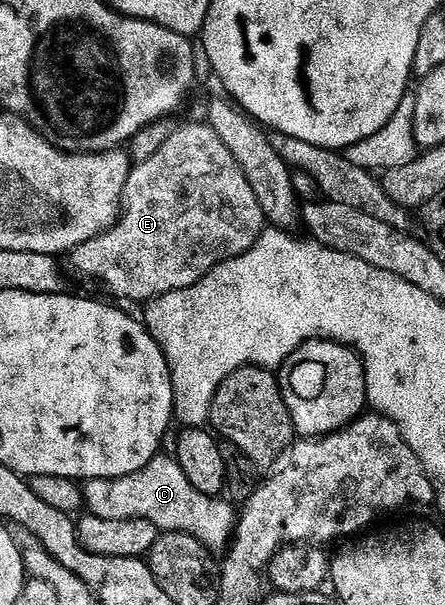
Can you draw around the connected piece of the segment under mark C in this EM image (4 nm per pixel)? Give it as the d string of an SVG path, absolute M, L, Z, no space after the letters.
M159 454L136 474L124 478L96 478L81 485L82 502L87 513L104 519L148 519L163 532L187 532L211 550L221 549L231 539L236 523L236 508L229 499L200 494L180 470L170 454Z

